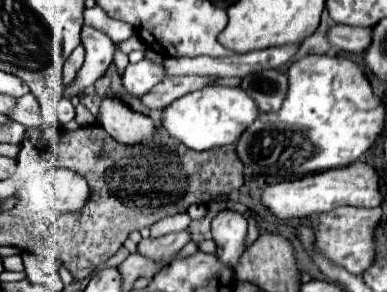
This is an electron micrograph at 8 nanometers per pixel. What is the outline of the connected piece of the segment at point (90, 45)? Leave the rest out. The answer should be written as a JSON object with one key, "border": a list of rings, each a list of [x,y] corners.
{"border":[[[83,25],[81,43],[85,47],[85,63],[75,83],[63,93],[63,97],[75,97],[83,87],[97,81],[113,61],[113,41],[103,31]]]}

